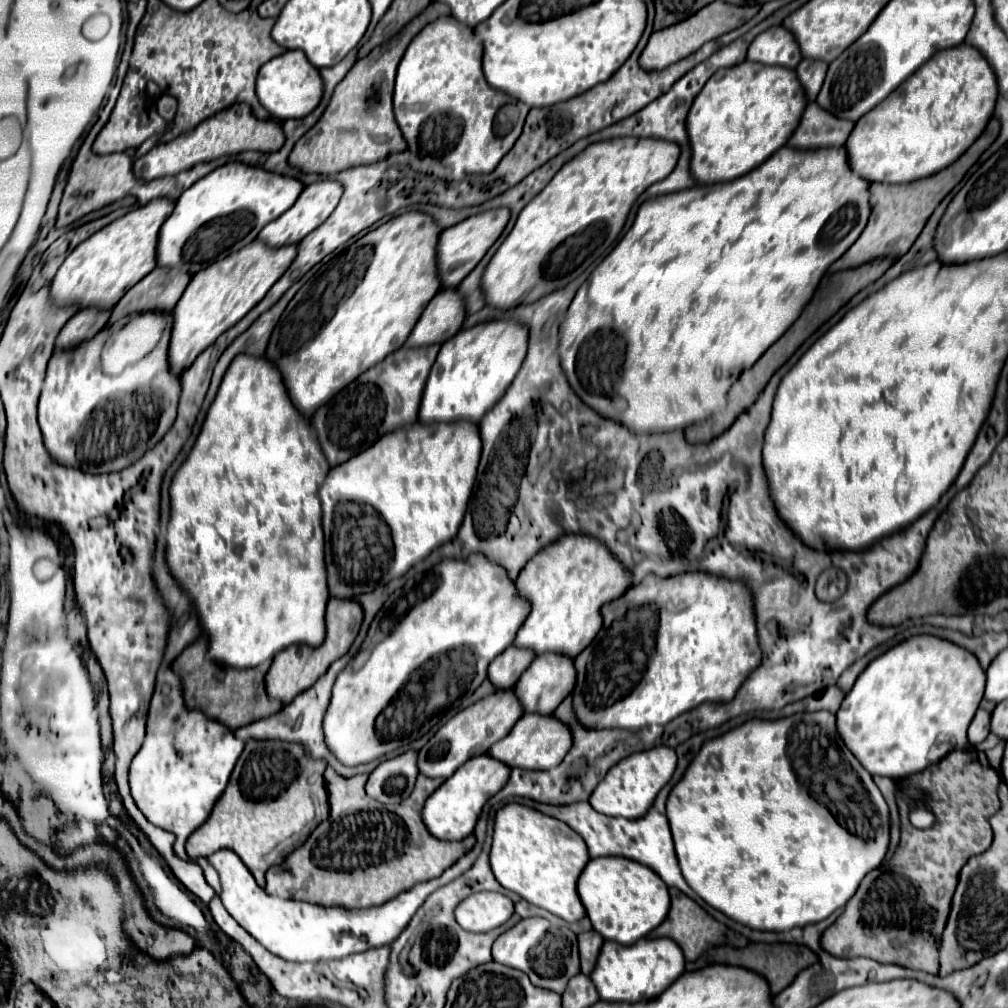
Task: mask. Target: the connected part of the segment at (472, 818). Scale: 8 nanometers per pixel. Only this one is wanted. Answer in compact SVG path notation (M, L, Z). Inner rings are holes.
M486 754L476 756L468 760L466 764L462 764L448 780L444 780L444 784L424 804L422 822L428 834L438 840L450 840L450 842L470 836L476 826L482 806L486 804L490 796L494 796L506 784L508 774L510 774L510 768L506 768L504 764L500 764L498 760Z

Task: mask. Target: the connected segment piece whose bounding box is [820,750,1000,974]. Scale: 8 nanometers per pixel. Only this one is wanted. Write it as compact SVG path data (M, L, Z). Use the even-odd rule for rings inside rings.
M960 750L958 758L954 756L950 760L950 756L944 756L930 768L896 782L896 802L902 828L900 844L884 866L872 870L862 880L844 912L822 934L822 948L836 958L868 956L882 964L900 964L904 968L938 974L938 944L950 914L958 874L968 858L982 854L992 844L988 818L1000 808L996 790L998 776L990 768L970 770L968 766L960 766ZM910 786L924 792L920 800L924 800L936 816L932 828L918 830L908 822L906 812L910 802L904 790ZM906 832L912 832L910 838Z

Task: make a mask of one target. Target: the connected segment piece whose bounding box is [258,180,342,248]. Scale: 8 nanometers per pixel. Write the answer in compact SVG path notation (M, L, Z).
M322 180L316 184L310 184L302 190L302 194L298 196L296 204L286 210L280 218L268 222L262 232L258 234L258 240L264 242L270 248L282 248L282 246L290 246L290 244L298 244L304 236L308 236L312 230L316 230L336 208L338 200L342 196L342 184L334 182L334 180Z

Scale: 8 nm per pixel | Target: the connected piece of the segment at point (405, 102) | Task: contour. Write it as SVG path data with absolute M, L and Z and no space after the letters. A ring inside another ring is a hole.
M452 16L430 22L410 42L398 66L394 116L408 142L408 150L420 156L432 156L438 164L466 174L492 172L518 140L526 116L522 110L520 120L516 126L512 122L508 134L496 130L496 114L508 102L512 98L490 88L482 74L480 40Z

